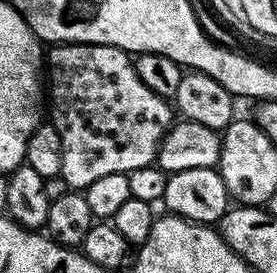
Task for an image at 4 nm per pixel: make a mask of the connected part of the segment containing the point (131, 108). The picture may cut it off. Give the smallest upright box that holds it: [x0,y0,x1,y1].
[46,45,174,191]

